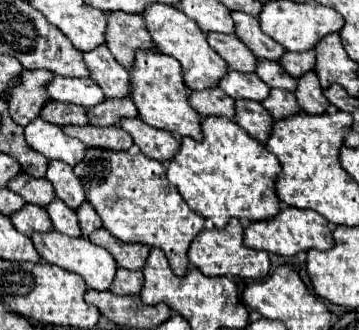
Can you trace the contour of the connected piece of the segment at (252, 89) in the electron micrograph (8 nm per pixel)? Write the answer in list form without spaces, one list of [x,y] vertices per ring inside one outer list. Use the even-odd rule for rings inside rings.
[[[228,71],[218,81],[218,87],[232,99],[262,101],[270,93],[270,87],[256,73],[240,73],[240,71]]]

